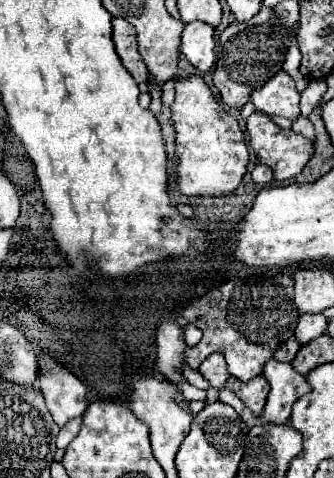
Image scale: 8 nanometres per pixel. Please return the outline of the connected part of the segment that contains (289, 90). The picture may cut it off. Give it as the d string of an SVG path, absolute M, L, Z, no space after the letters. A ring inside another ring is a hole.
M280 70L260 90L252 92L252 104L256 106L256 110L270 116L284 116L296 120L300 114L298 102L300 94L296 90L296 84L284 70Z

